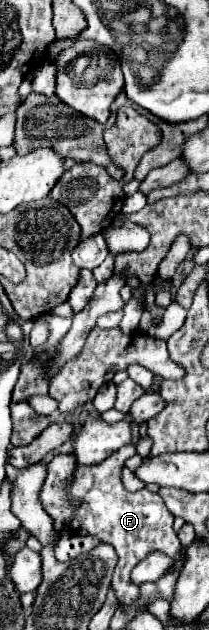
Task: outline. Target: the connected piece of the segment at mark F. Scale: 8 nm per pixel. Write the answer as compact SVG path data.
M128 444L100 464L78 466L76 474L74 474L74 482L70 486L70 492L84 500L84 504L80 506L80 510L76 512L76 516L72 520L74 534L78 534L78 536L92 534L100 542L112 544L120 556L118 566L114 570L114 578L112 578L112 590L116 594L118 604L122 604L122 606L130 606L136 600L140 600L140 586L132 582L130 574L132 574L132 568L138 562L142 562L148 554L160 550L166 556L174 558L178 568L182 566L182 560L178 558L182 546L180 546L176 532L172 530L174 516L166 510L166 504L162 502L162 498L150 490L128 492L122 484L124 462L128 458L132 458L134 454L136 454L134 446Z

